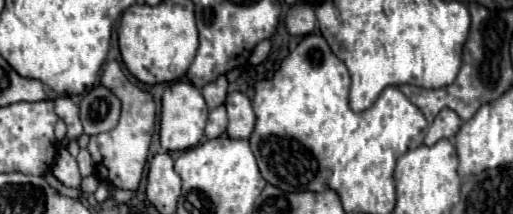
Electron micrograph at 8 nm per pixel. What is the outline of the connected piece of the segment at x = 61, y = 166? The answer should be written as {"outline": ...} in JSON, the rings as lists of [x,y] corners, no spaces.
{"outline":[[[60,149],[50,173],[66,187],[80,187],[82,177],[80,177],[80,171],[78,171],[78,163],[66,149]]]}

